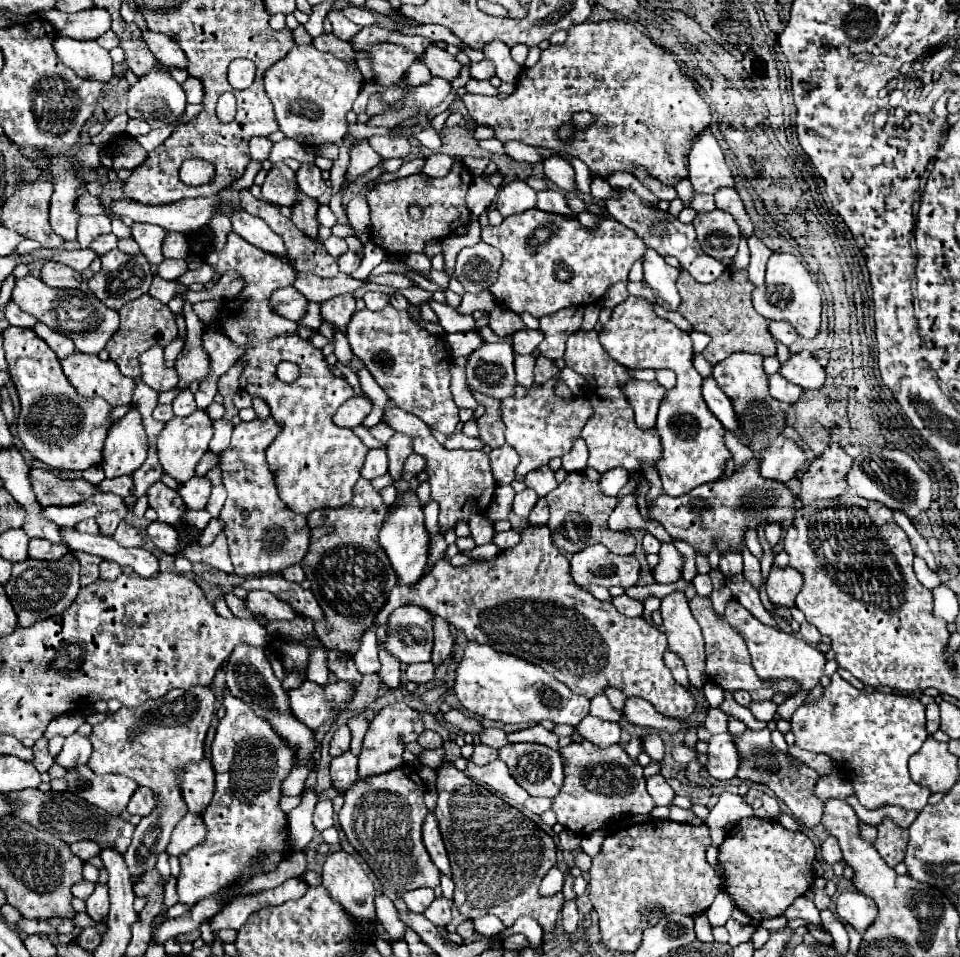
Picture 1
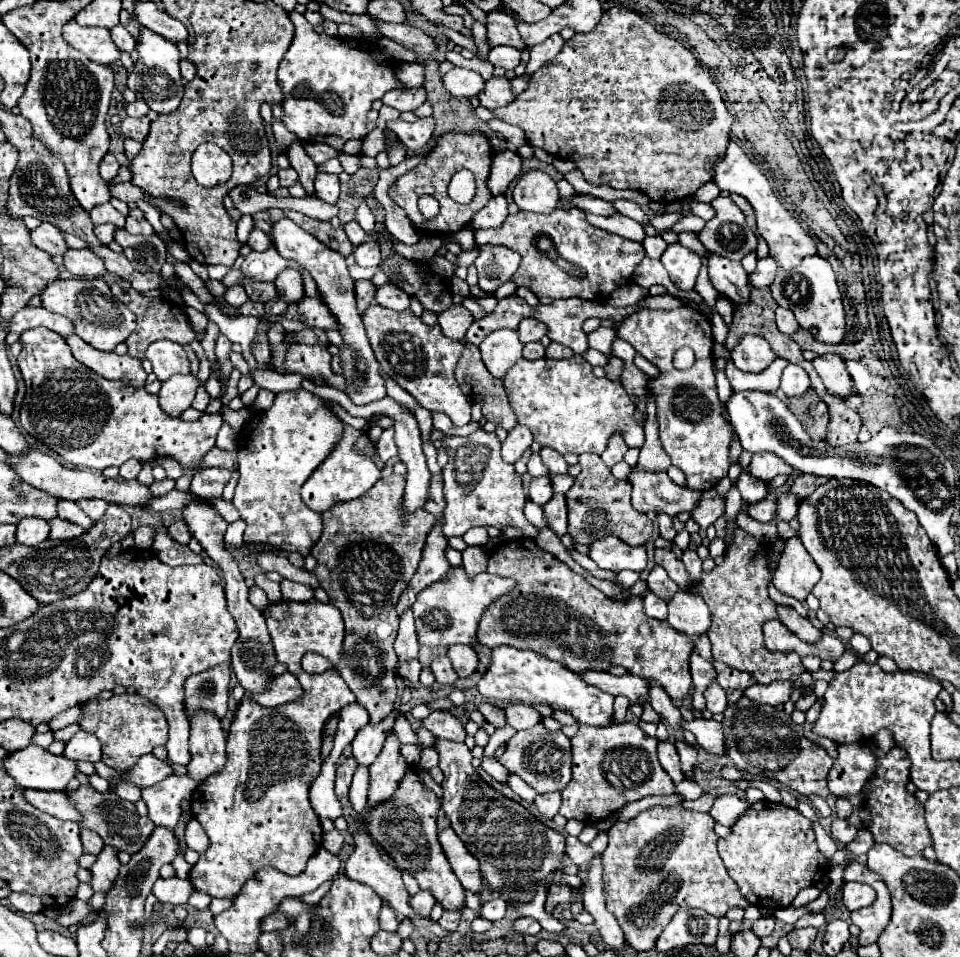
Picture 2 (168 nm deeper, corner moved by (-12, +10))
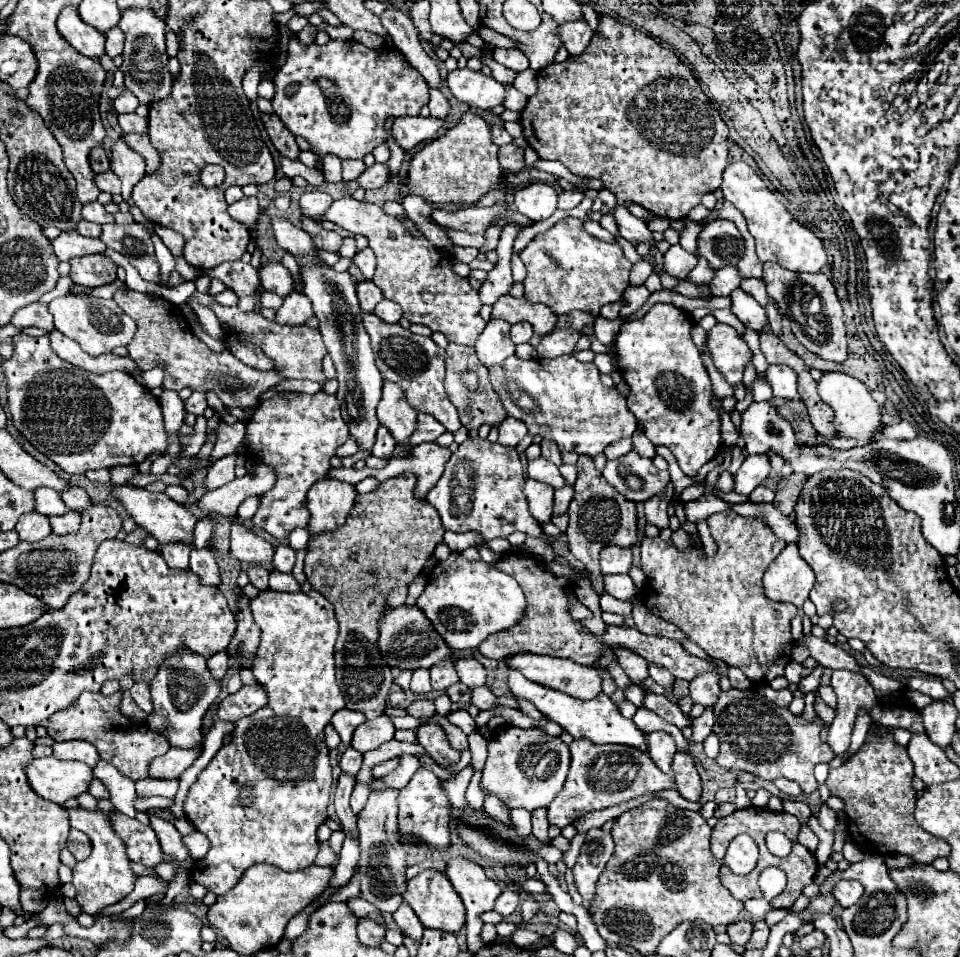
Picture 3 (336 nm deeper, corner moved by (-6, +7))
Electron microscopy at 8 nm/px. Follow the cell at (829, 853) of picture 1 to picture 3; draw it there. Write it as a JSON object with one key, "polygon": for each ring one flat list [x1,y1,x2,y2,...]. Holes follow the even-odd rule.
{"polygon":[[822,806,820,808,820,814,818,814,818,820,820,820,820,826,832,834,836,834,836,828,838,828,838,820,836,820,836,812,830,810,828,806]]}

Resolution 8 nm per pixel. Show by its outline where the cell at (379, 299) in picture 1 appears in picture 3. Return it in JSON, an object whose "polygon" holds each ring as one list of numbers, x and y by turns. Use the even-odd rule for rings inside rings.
{"polygon":[[380,300,378,306,374,308,374,314,378,318,382,318,384,322,398,322,402,318,402,312,400,312,400,304,396,304,394,300]]}

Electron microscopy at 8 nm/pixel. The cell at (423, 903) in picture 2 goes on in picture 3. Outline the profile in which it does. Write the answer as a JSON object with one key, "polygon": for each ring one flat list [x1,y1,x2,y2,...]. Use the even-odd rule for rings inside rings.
{"polygon":[[402,902,400,908,392,916,394,916,394,922,400,926,400,930,402,930,404,936,410,936,414,940,418,940,422,936,424,926,420,924,416,912,412,912,412,908,408,908,408,904]]}

